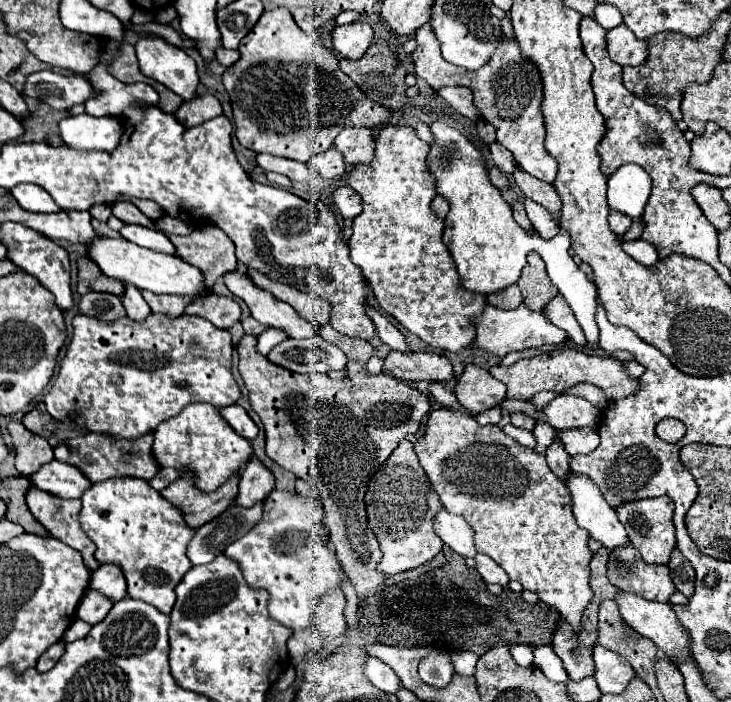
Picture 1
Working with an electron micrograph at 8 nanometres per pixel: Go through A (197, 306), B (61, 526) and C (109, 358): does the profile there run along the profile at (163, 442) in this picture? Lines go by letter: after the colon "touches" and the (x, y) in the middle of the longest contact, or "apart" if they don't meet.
A: apart
B: apart
C: touches (183, 408)

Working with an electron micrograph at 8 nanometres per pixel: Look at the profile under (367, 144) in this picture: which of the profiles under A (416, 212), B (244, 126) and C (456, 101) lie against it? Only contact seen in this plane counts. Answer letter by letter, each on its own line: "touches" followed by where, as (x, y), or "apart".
A: touches (372, 155)
B: touches (348, 126)
C: apart

